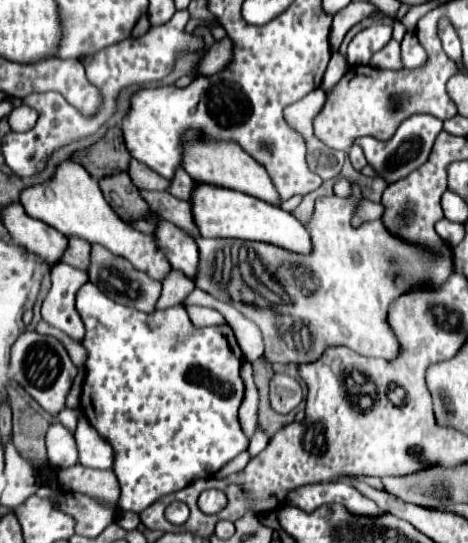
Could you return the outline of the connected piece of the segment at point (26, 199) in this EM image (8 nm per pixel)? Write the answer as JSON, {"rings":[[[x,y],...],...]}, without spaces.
{"rings":[[[61,162],[55,172],[55,178],[47,184],[39,184],[21,192],[21,204],[25,212],[45,224],[51,224],[61,234],[77,236],[89,244],[101,244],[115,256],[129,260],[137,270],[147,272],[153,280],[165,280],[171,272],[169,260],[161,248],[157,248],[157,240],[153,234],[143,234],[123,222],[109,202],[105,200],[103,192],[99,190],[99,182],[89,176],[89,172],[77,162]]]}

